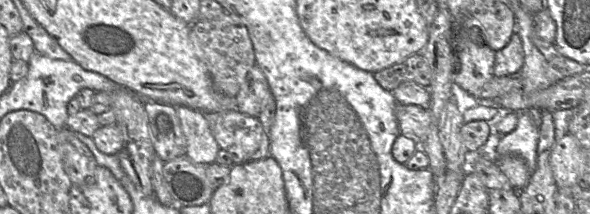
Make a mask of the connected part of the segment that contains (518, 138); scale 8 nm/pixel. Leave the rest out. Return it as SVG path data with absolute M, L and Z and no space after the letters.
M514 111L518 113L518 123L513 131L500 135L493 132L490 136L490 144L487 148L488 156L493 156L497 161L505 155L521 157L530 171L534 171L537 161L537 145L539 140L539 129L532 123L531 118L525 111Z

